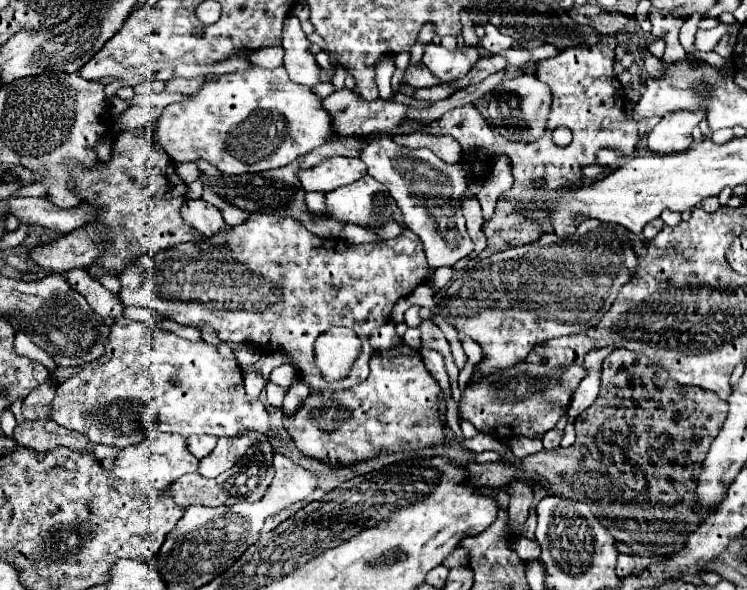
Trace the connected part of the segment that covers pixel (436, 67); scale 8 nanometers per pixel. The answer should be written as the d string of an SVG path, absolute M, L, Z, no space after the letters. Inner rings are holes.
M429 43L425 45L423 63L425 67L439 77L441 83L451 83L467 75L471 65L477 61L477 49L461 47L459 51L447 51L441 45Z

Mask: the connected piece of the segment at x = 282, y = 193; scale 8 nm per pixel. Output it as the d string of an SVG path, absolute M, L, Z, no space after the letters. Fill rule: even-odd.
M331 141L327 145L321 145L319 149L313 149L311 153L291 161L285 167L279 169L271 169L271 171L263 171L263 173L251 173L251 175L239 175L239 177L229 177L225 175L225 179L219 183L221 193L227 197L227 201L239 209L243 209L245 213L267 213L267 215L279 215L279 217L295 217L301 219L301 223L317 237L339 237L341 229L345 227L345 223L337 221L331 217L329 219L319 219L319 221L311 221L311 217L307 217L305 207L301 207L301 189L293 189L295 185L299 185L297 181L297 173L301 169L307 167L315 167L319 165L323 159L327 157L359 157L359 141Z

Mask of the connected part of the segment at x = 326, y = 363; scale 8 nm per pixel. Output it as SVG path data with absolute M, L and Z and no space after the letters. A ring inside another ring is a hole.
M333 327L315 341L315 363L327 381L345 379L359 353L359 337L345 327Z

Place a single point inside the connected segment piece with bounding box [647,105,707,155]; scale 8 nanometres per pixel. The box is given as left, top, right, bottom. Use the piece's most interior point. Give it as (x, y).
(673, 133)

